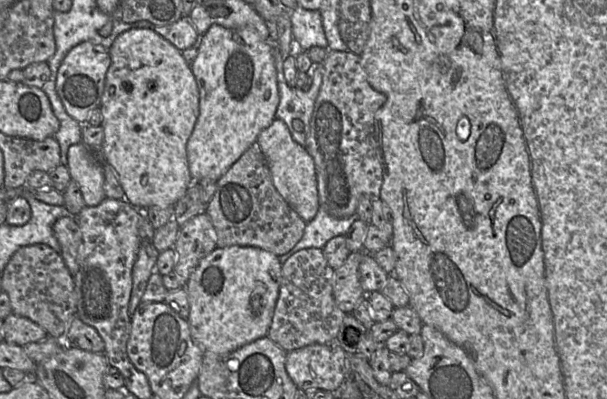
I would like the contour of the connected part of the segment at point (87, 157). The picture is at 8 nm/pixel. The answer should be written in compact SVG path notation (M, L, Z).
M85 144L71 145L67 153L67 168L71 178L80 187L87 206L97 206L106 197L104 192L104 171L93 151Z

